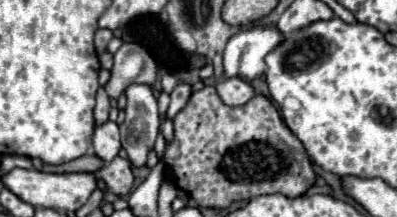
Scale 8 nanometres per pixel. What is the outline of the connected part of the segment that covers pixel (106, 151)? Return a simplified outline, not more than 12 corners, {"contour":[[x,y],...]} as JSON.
{"contour":[[98,125],[94,153],[110,163],[120,151],[118,125]]}

